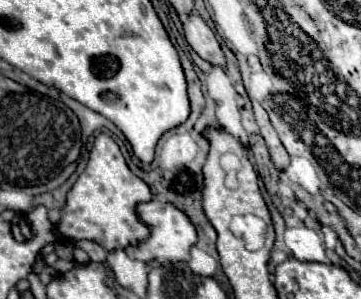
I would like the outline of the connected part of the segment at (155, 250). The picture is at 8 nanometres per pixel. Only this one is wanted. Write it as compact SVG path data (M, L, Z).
M152 199L148 203L140 203L136 211L140 219L150 227L150 239L142 241L138 247L128 247L126 253L130 257L142 259L142 261L150 261L150 259L188 261L190 259L190 247L196 243L196 227L182 209L178 209L176 205L170 205L170 201Z

